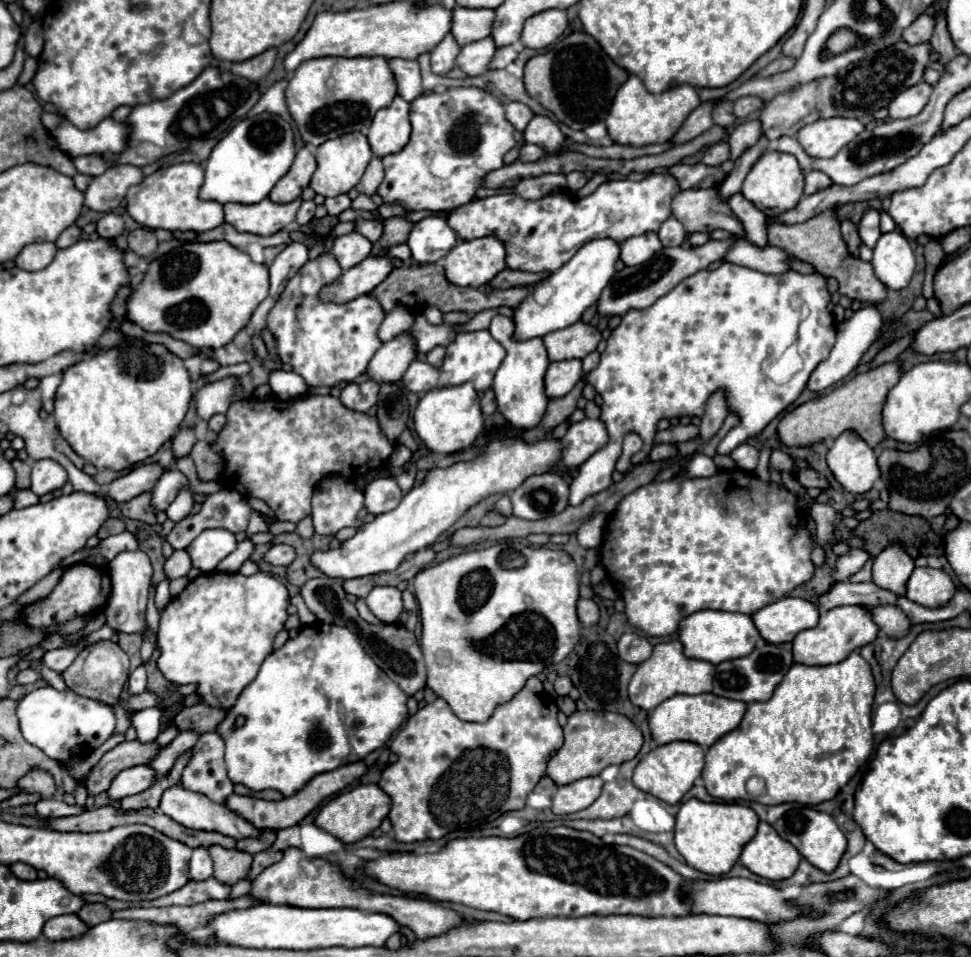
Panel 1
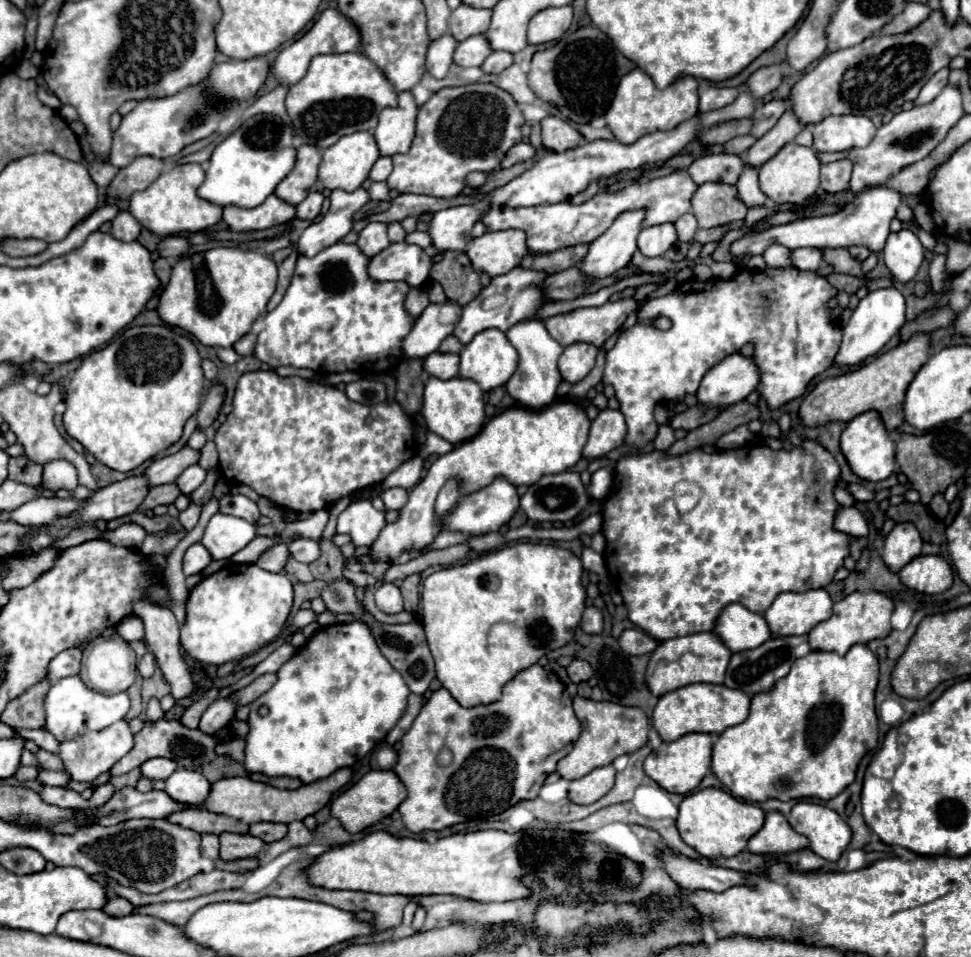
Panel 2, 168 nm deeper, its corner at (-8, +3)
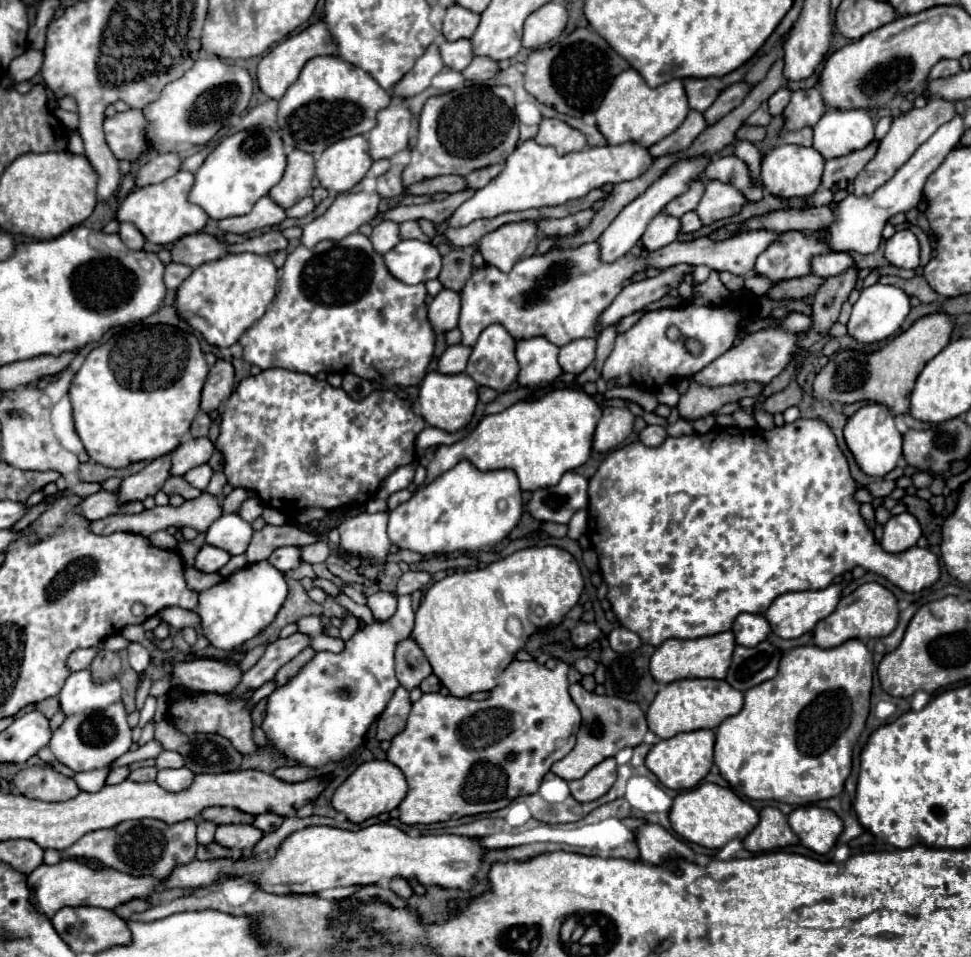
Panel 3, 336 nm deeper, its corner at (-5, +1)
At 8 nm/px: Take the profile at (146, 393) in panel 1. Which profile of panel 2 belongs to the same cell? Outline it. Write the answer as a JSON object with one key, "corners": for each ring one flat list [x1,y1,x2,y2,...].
{"corners":[[166,325,128,327,104,349,82,359,68,389,64,427,100,463,132,471,174,445,186,419,198,411,204,375,194,343]]}

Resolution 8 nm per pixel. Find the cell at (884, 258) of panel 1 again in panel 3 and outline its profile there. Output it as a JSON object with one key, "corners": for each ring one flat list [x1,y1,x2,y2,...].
{"corners":[[909,229,897,231,885,243,885,257,891,265,903,269,917,269,919,267,919,241]]}

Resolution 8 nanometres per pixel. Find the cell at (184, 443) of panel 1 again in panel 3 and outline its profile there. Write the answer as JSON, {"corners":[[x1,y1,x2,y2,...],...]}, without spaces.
{"corners":[[219,359,207,375,203,395,201,395,201,411,211,413,221,405,221,401,229,399,233,391,233,383,235,383,233,365,229,361]]}

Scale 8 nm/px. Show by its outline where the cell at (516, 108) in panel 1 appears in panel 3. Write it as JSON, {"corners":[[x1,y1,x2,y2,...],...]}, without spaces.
{"corners":[[525,141,519,145,505,161,501,175,491,179,483,189,477,189,471,199,467,199,449,219,449,227,463,227,481,217,497,217,507,211,523,211,533,207,553,207,565,201,587,195,591,189,603,187,607,183,617,185,639,177,653,163,649,151,637,143,623,145,603,145,575,151,569,155,557,155,553,147,543,147,535,141]]}

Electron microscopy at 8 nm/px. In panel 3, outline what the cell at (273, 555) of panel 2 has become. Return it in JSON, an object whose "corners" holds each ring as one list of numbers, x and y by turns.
{"corners":[[281,547,269,557,269,561,283,573,297,569,301,563,301,547]]}

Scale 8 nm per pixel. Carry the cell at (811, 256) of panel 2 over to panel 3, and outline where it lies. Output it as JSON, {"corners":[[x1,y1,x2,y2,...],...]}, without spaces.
{"corners":[[827,253,813,259,813,273,821,277,841,275,841,271,847,271,849,267,855,267,855,261,849,253]]}

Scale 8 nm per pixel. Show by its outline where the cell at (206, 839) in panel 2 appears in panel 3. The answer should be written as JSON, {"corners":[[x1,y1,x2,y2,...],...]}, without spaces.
{"corners":[[209,821,197,823,197,841,201,845,209,845,215,839,215,829,217,829,215,823,209,823]]}

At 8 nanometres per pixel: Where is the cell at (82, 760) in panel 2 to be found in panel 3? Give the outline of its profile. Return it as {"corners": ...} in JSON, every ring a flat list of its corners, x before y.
{"corners":[[117,701,109,705,105,711,83,711,77,715,67,715,65,721,55,729,49,749,53,751,59,763,79,773,109,765,117,757,127,753,131,745,133,741,131,741,131,727,127,723,127,713,123,701]]}

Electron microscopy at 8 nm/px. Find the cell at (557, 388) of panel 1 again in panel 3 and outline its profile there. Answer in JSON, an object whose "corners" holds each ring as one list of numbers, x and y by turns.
{"corners":[[575,339,561,347,559,365,569,373,583,373,595,359,595,339]]}

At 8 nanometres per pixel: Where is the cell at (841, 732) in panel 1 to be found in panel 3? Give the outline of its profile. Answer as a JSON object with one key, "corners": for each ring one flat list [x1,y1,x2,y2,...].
{"corners":[[849,639,839,647,833,649,821,649,817,645,801,645,785,651,781,655,781,667,773,679,767,679,765,683,759,683,757,687,751,687,745,693,745,705,741,713,727,717,717,727,717,741,715,741,715,763,721,771,721,775,731,783,731,787,739,793,743,793,749,799,761,799,761,801,781,801,789,805,805,805,821,799,831,799,843,791,843,783,851,773,851,753,853,747,865,727,867,715,869,715,869,693,871,693,871,677,873,677,873,655,859,639]]}

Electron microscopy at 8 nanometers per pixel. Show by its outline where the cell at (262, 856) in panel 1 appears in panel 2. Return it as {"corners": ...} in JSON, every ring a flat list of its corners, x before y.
{"corners":[[238,859,238,861,230,861,230,863,224,863,224,861,216,861,216,867,218,869,224,869,224,871,234,871,234,873,246,873,246,871,254,871,260,867,260,861,258,859]]}

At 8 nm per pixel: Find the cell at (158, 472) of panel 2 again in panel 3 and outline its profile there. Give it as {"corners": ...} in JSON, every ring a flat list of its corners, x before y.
{"corners":[[209,437,187,439,173,451,173,475,185,475,189,469,207,463,213,455,213,443]]}

